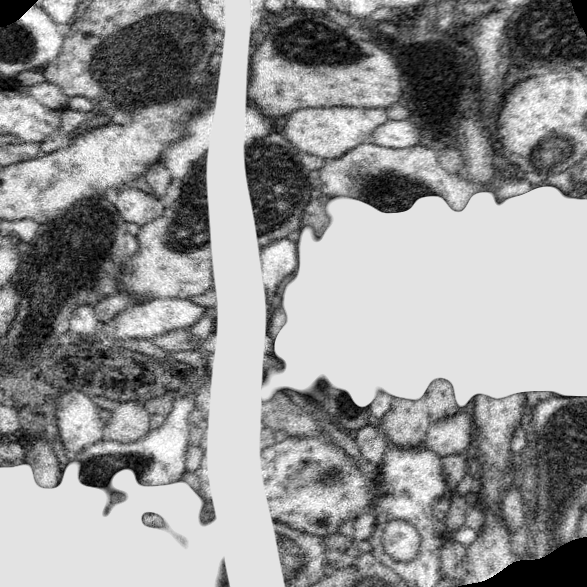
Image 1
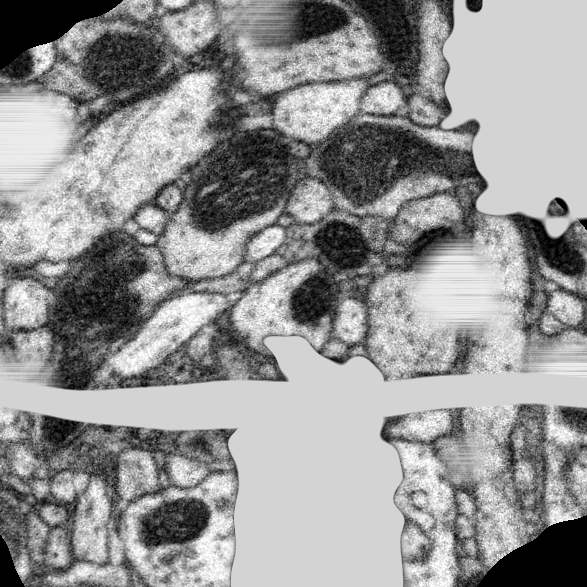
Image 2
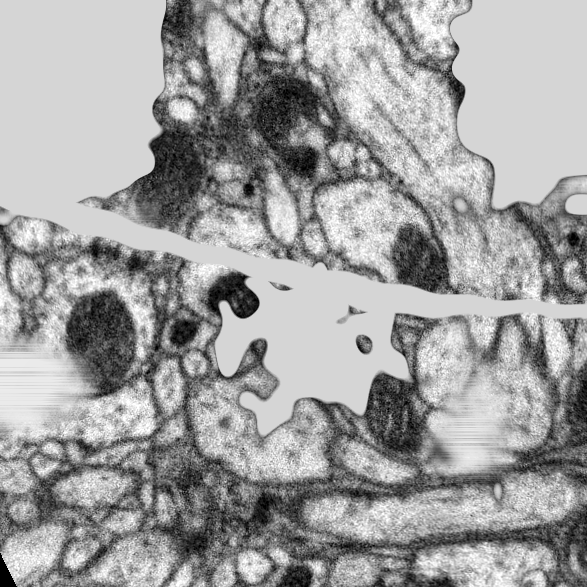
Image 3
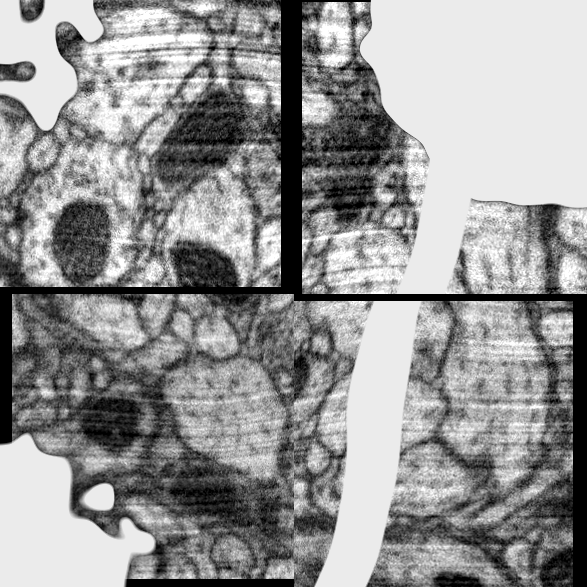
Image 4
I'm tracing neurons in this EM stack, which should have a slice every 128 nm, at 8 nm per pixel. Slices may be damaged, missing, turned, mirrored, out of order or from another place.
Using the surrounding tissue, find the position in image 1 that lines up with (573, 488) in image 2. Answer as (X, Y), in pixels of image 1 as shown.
(572, 513)

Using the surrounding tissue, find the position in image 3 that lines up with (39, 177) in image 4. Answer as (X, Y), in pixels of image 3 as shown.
(35, 320)

